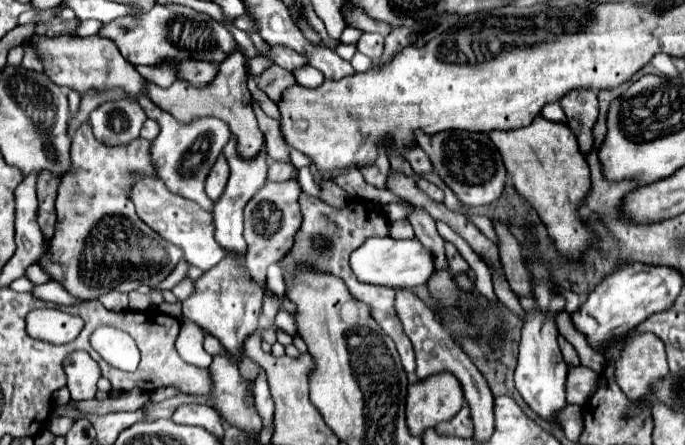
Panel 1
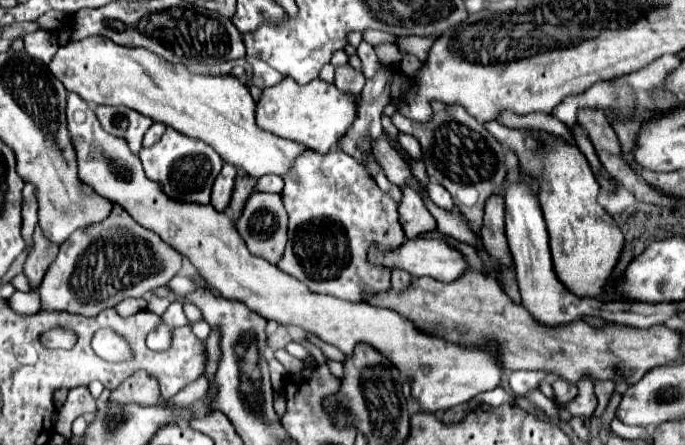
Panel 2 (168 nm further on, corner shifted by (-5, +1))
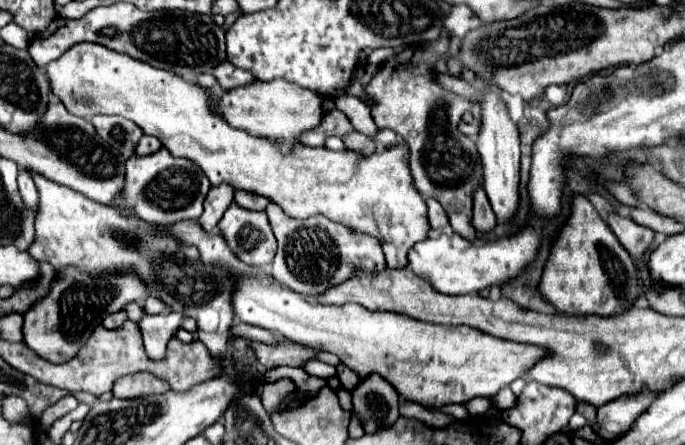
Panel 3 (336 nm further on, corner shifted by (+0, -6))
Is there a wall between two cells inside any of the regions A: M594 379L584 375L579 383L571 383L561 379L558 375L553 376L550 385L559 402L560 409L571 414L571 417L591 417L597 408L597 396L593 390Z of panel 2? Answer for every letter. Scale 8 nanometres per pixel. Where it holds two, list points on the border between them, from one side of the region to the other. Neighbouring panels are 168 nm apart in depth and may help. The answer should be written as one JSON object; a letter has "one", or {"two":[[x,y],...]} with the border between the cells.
{"A":{"two":[[576,383],[577,393],[574,397],[559,403]]}}

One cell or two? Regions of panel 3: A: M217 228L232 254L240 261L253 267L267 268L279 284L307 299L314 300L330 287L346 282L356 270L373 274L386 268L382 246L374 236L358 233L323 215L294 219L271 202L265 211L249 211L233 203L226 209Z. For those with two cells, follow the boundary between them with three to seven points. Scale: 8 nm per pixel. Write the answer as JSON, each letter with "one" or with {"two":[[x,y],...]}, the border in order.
{"A":{"two":[[265,211],[276,242],[275,255],[267,268]]}}

